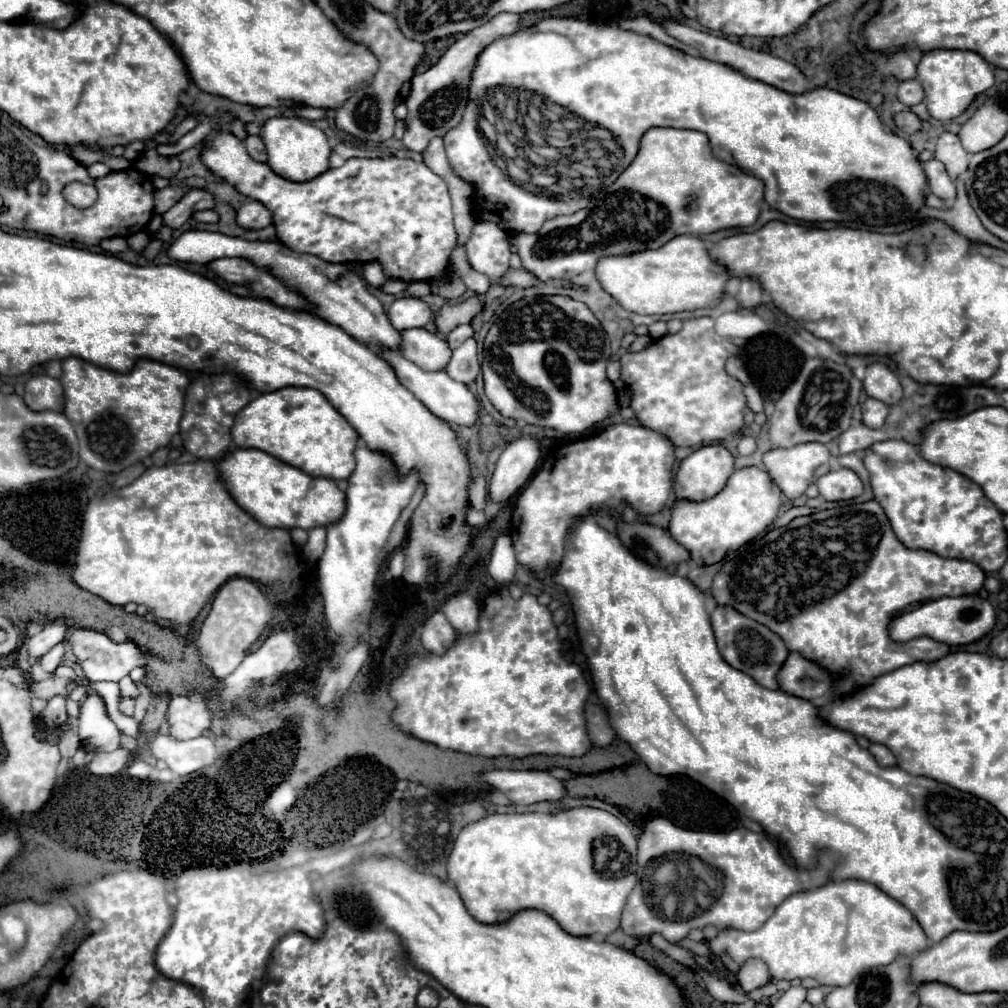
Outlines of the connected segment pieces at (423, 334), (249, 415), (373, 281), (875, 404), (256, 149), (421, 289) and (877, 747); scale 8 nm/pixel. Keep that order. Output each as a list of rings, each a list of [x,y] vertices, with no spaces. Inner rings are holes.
[[[414,328],[400,332],[400,352],[406,360],[414,362],[424,370],[442,370],[446,368],[452,350],[436,334],[430,334],[426,328]]]
[[[282,388],[260,394],[234,420],[232,440],[240,448],[258,448],[310,476],[342,480],[352,474],[356,430],[314,388]]]
[[[368,262],[368,264],[364,264],[362,268],[364,268],[364,278],[366,278],[366,282],[368,282],[370,286],[378,288],[378,286],[384,284],[386,276],[384,276],[384,270],[382,270],[380,262]]]
[[[868,398],[864,404],[862,404],[862,422],[868,426],[868,428],[880,428],[884,424],[888,416],[888,406],[880,400],[872,400]]]
[[[248,136],[248,138],[244,140],[244,144],[246,144],[248,154],[250,154],[254,160],[266,162],[266,148],[264,148],[264,142],[262,142],[260,136]]]
[[[410,282],[406,292],[414,298],[422,298],[422,296],[428,296],[430,294],[430,284],[428,282]]]
[[[870,744],[868,752],[872,752],[872,756],[876,758],[876,762],[880,766],[896,766],[896,758],[894,758],[894,754],[886,746],[882,746],[882,744]]]

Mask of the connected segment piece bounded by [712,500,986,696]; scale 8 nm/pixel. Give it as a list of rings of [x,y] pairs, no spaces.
[[[868,500],[864,504],[846,504],[796,518],[788,526],[774,528],[764,536],[754,538],[724,562],[712,580],[712,596],[716,604],[732,606],[740,614],[768,626],[792,652],[800,652],[806,658],[824,664],[830,672],[840,674],[842,680],[832,692],[834,696],[840,696],[900,666],[912,662],[934,662],[946,656],[950,648],[926,636],[904,644],[892,642],[888,636],[888,622],[904,612],[906,606],[916,602],[976,594],[984,586],[984,578],[984,572],[974,562],[958,558],[948,560],[928,550],[906,548],[892,532],[882,506],[876,500]]]

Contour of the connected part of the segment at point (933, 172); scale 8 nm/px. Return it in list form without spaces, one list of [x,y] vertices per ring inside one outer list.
[[[932,158],[932,160],[928,160],[928,162],[922,164],[922,170],[926,174],[928,190],[932,194],[936,194],[938,198],[946,200],[946,202],[952,202],[954,196],[956,196],[956,186],[950,180],[950,176],[946,174],[944,164],[940,164],[936,158]]]

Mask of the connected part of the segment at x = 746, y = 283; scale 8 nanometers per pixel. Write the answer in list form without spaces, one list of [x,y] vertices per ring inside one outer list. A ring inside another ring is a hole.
[[[744,276],[740,280],[740,290],[736,294],[738,302],[744,306],[744,308],[756,308],[758,304],[762,304],[762,286],[756,278],[752,276]]]

